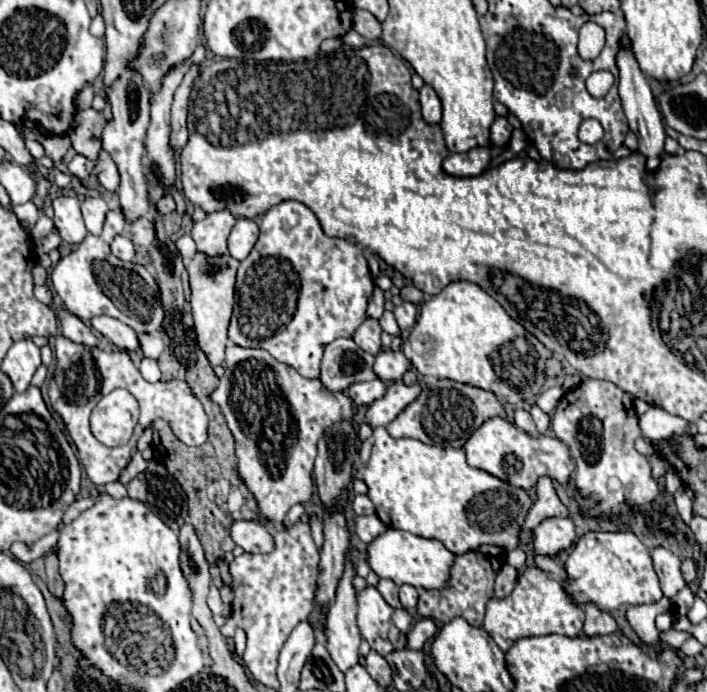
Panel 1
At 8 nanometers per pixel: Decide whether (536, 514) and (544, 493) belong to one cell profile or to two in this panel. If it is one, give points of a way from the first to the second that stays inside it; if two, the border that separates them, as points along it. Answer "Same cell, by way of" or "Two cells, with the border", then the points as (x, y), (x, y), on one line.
Same cell, by way of (542, 504)

